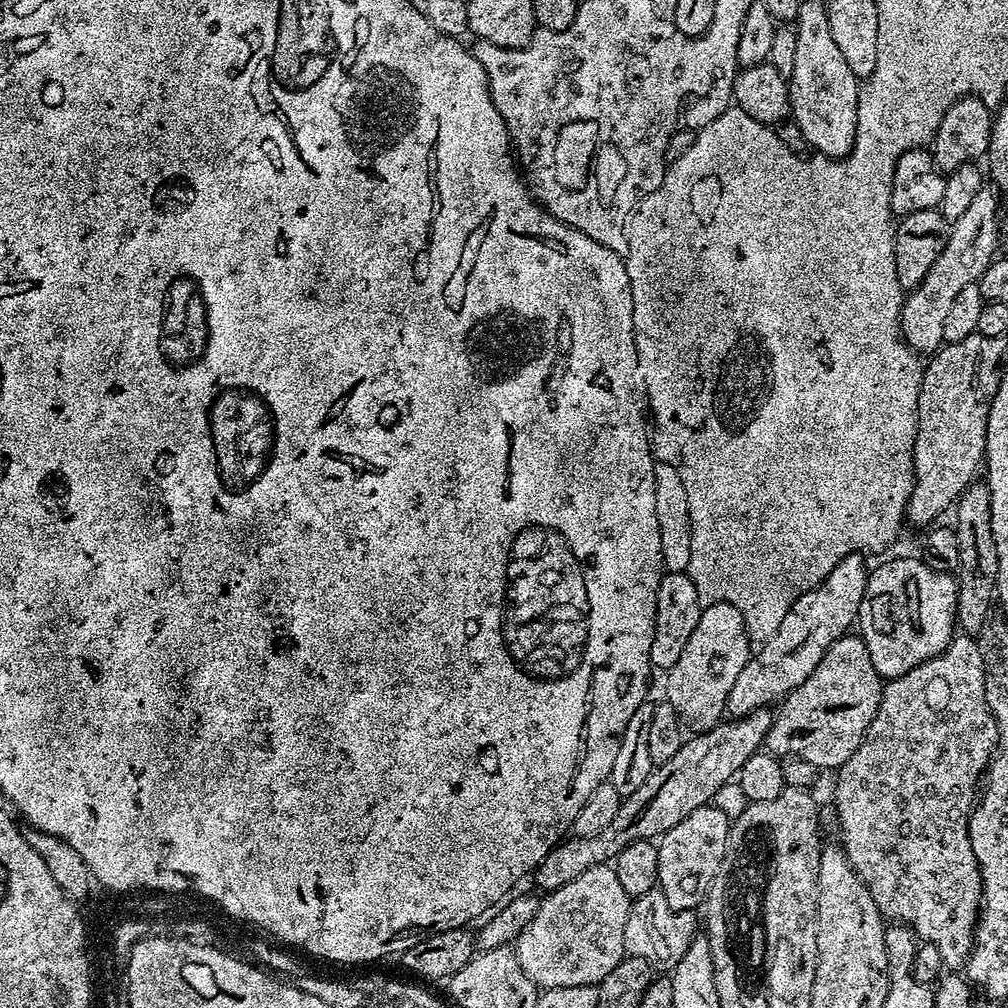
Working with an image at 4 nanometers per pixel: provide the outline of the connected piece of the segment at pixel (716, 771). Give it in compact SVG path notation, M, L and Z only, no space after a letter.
M765 706L745 716L725 719L707 732L689 735L678 754L670 758L670 762L653 767L650 778L646 778L646 782L642 782L634 794L621 799L618 814L614 814L614 819L598 830L598 834L564 838L550 849L544 861L534 870L541 893L558 890L566 886L566 882L578 878L578 874L599 864L615 861L616 856L630 842L659 838L678 826L686 814L694 814L694 810L711 805L720 787L737 779L746 758L761 751L768 739L773 715L773 709Z

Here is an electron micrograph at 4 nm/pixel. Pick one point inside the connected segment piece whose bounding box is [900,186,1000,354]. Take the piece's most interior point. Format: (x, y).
(971, 240)

